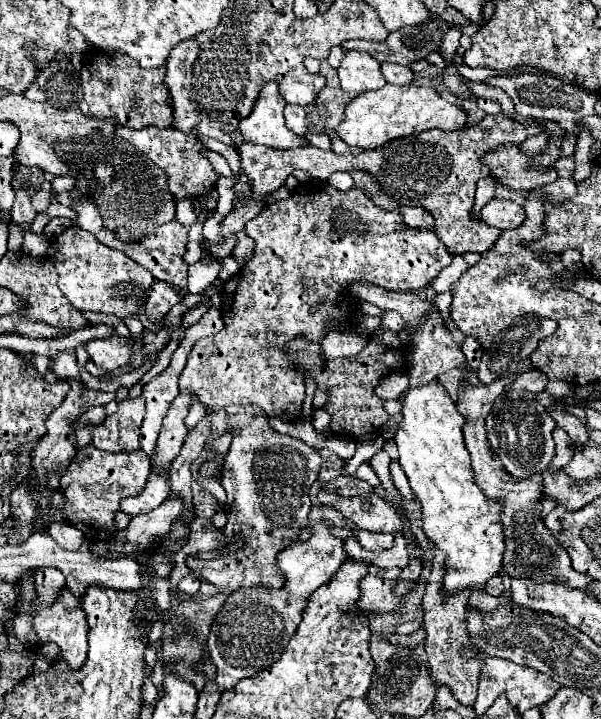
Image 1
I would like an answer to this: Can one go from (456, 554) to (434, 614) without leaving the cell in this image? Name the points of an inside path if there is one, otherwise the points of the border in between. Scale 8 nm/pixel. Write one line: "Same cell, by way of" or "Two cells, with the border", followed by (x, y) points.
Two cells, with the border (429, 540), (432, 540), (437, 548), (446, 552), (443, 596), (453, 595), (466, 587), (470, 587), (472, 590)

